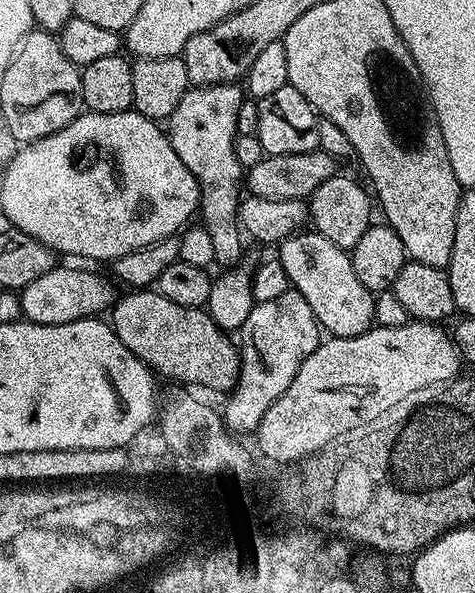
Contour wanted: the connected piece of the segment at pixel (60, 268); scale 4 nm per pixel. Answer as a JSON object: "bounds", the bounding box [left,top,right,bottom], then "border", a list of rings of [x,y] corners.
{"bounds":[19,264,117,326],"border":[[[57,264],[52,270],[37,276],[37,280],[24,286],[19,299],[26,321],[56,326],[110,311],[117,301],[116,295],[111,295],[114,290],[117,290],[117,286],[110,277],[102,278],[91,270],[74,270],[71,266]]]}

